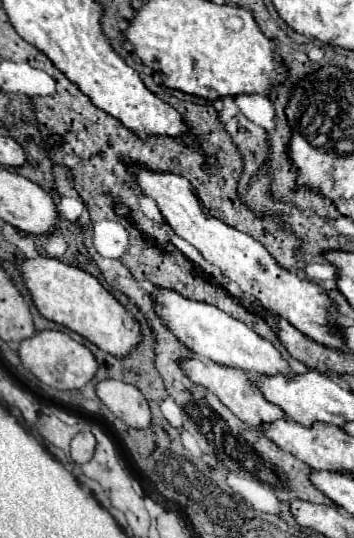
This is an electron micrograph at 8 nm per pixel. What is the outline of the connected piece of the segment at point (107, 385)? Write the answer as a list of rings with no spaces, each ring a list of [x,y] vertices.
[[[102,380],[96,384],[96,394],[108,410],[128,426],[138,430],[150,426],[152,414],[148,410],[148,402],[136,386],[120,380]]]

